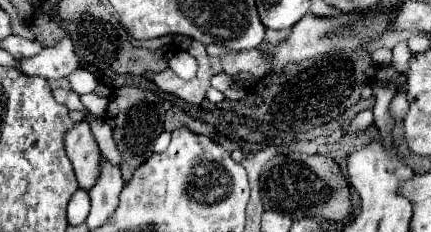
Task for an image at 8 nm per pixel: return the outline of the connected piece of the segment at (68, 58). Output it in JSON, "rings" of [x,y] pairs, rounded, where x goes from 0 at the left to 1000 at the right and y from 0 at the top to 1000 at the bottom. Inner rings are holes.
{"rings":[[[160,155],[123,207],[100,207],[81,241],[39,259],[39,302],[67,328],[100,328],[109,345],[155,336],[174,293],[183,293],[183,250]]]}

